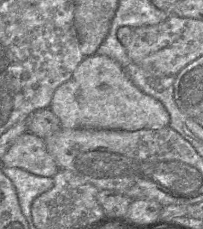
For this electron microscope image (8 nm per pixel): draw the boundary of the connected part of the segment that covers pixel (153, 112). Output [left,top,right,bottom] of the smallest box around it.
[49,53,169,131]

